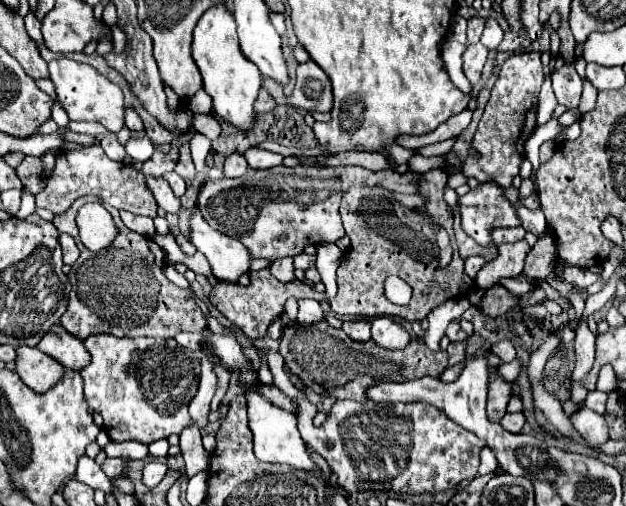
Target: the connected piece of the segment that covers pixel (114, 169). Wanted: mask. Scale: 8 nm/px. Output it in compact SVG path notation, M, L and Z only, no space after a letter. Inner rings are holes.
M88 146L82 150L60 150L56 156L52 178L48 180L46 188L36 194L36 206L46 208L54 214L62 214L72 206L76 198L86 194L98 196L104 204L110 204L118 210L128 210L132 214L156 218L158 212L158 204L144 182L144 174L122 162L110 160L100 146Z

